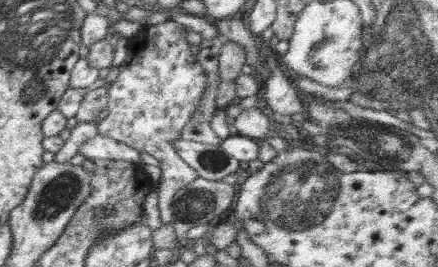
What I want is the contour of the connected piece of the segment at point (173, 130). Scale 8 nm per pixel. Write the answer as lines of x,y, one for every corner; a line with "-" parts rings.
169,19
166,23
143,25
138,34
129,39
128,56
119,68
117,79
108,86
109,114
97,125
98,134
143,152
147,152
159,160
160,187
158,206
163,226
171,226
173,211
172,202
180,188
193,182
198,177
197,171
191,168
174,149
174,142
181,138
181,129
187,124
193,112
198,107
199,100
206,86
205,69
196,61
186,40
188,28

